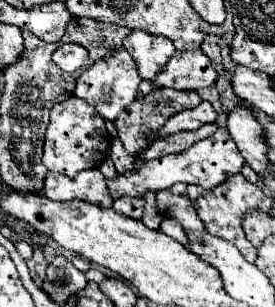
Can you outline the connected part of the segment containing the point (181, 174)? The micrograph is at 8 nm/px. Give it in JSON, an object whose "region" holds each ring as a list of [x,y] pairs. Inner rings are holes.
{"region":[[[218,129],[212,137],[202,139],[194,143],[188,151],[178,153],[178,155],[164,155],[160,159],[146,161],[142,165],[134,165],[132,171],[118,175],[116,179],[106,179],[106,187],[110,191],[112,199],[120,199],[124,195],[128,197],[144,197],[148,191],[158,193],[174,183],[194,183],[204,189],[214,189],[224,181],[224,177],[230,177],[234,173],[240,173],[244,165],[244,157],[240,157],[240,151],[236,149],[236,143],[232,141],[230,133],[226,129]]]}

